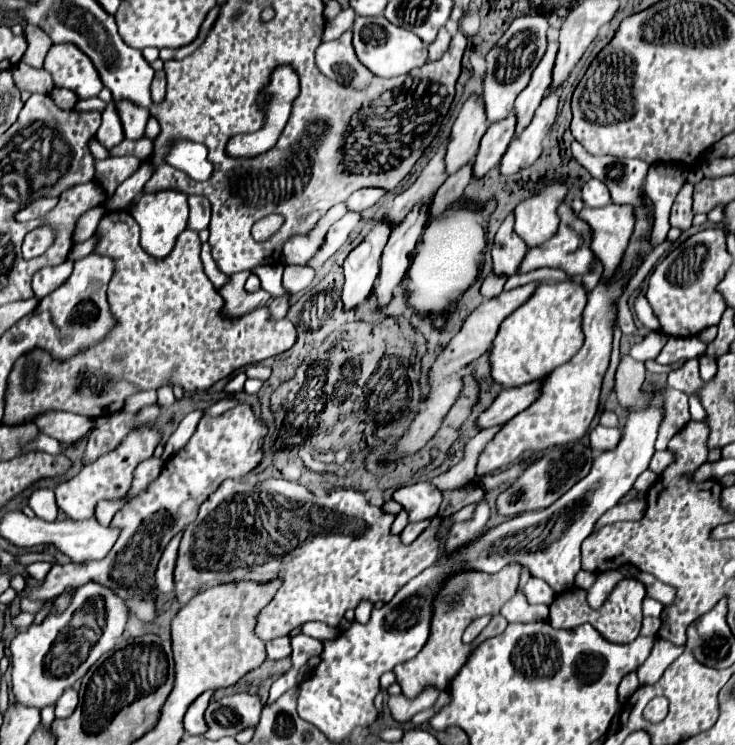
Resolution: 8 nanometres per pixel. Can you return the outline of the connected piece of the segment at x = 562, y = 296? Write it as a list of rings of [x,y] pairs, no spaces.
[[[576,279],[536,287],[534,295],[504,319],[494,339],[494,347],[490,351],[492,377],[504,387],[518,387],[546,377],[550,371],[570,361],[584,343],[582,311],[586,303],[588,291]]]

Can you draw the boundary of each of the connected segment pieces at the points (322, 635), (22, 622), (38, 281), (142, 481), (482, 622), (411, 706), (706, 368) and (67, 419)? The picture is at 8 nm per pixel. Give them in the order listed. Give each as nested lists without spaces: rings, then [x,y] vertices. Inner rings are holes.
[[[308,622],[302,626],[302,632],[308,636],[311,636],[317,640],[331,640],[339,635],[339,629],[330,627],[320,622]]]
[[[20,611],[14,619],[12,619],[12,625],[16,627],[16,629],[26,629],[26,627],[30,627],[34,621],[34,613],[28,613],[28,611]]]
[[[66,259],[66,263],[62,265],[56,265],[56,267],[44,267],[40,271],[34,273],[32,277],[32,289],[34,289],[34,295],[38,299],[50,295],[54,289],[58,289],[72,273],[72,261]]]
[[[150,457],[146,461],[142,461],[136,471],[134,471],[134,481],[130,487],[130,497],[134,497],[138,491],[144,491],[148,487],[150,481],[154,481],[158,477],[158,471],[162,469],[162,459],[158,457]]]
[[[489,615],[482,616],[474,620],[465,630],[462,640],[465,644],[470,644],[489,623]]]
[[[426,689],[424,695],[420,695],[418,699],[406,699],[404,695],[398,695],[398,697],[390,697],[388,699],[388,709],[390,709],[390,715],[396,723],[408,723],[416,713],[428,709],[430,705],[434,705],[434,701],[438,699],[440,691],[438,689]]]
[[[703,355],[699,358],[699,363],[700,363],[700,376],[702,380],[705,382],[711,380],[717,372],[716,358]]]
[[[44,411],[34,417],[34,423],[44,435],[72,443],[92,429],[94,419],[70,411]]]

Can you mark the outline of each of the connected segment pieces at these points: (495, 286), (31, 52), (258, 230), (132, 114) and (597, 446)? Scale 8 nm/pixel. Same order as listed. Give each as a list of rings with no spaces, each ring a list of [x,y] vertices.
[[[488,273],[486,277],[484,277],[484,281],[482,281],[482,295],[488,299],[488,297],[492,297],[492,295],[498,295],[500,291],[502,291],[502,287],[504,287],[504,283],[506,283],[506,275],[496,275],[496,273]]]
[[[28,25],[24,29],[24,35],[26,35],[26,41],[28,41],[28,49],[26,49],[22,61],[28,63],[30,67],[42,69],[46,54],[50,51],[50,47],[52,47],[52,39],[36,25]]]
[[[268,215],[268,217],[264,217],[264,219],[260,219],[260,221],[254,223],[252,237],[256,241],[266,241],[270,235],[274,235],[280,229],[282,223],[284,223],[284,219],[280,215]]]
[[[116,103],[122,125],[124,125],[124,135],[126,139],[142,139],[144,137],[144,127],[150,119],[148,109],[144,107],[134,107],[134,103]]]
[[[596,425],[588,431],[588,437],[590,437],[590,447],[594,451],[606,451],[606,447],[614,447],[616,439],[620,435],[620,429],[616,427],[602,427],[602,425]]]

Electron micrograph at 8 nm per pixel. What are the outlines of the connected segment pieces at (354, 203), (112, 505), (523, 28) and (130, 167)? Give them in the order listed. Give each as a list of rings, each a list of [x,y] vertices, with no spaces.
[[[374,187],[358,189],[358,191],[354,191],[354,193],[346,199],[346,209],[348,209],[348,211],[354,211],[354,213],[360,213],[360,211],[372,207],[384,193],[386,193],[384,189],[374,189]]]
[[[126,495],[118,497],[118,499],[104,499],[104,501],[98,501],[94,515],[96,515],[96,519],[98,519],[102,525],[108,525],[108,523],[112,521],[112,517],[116,515],[116,511],[118,511],[120,507],[124,507],[124,503],[126,503]]]
[[[512,23],[508,31],[500,37],[500,41],[490,49],[486,61],[488,71],[484,79],[484,103],[486,103],[486,115],[488,123],[502,121],[506,115],[510,115],[510,109],[514,109],[514,101],[518,93],[528,85],[532,71],[540,63],[544,51],[546,51],[546,31],[548,23]]]
[[[110,157],[104,161],[96,161],[96,183],[102,183],[102,189],[106,195],[112,195],[116,187],[128,179],[136,169],[140,161],[134,157]]]

